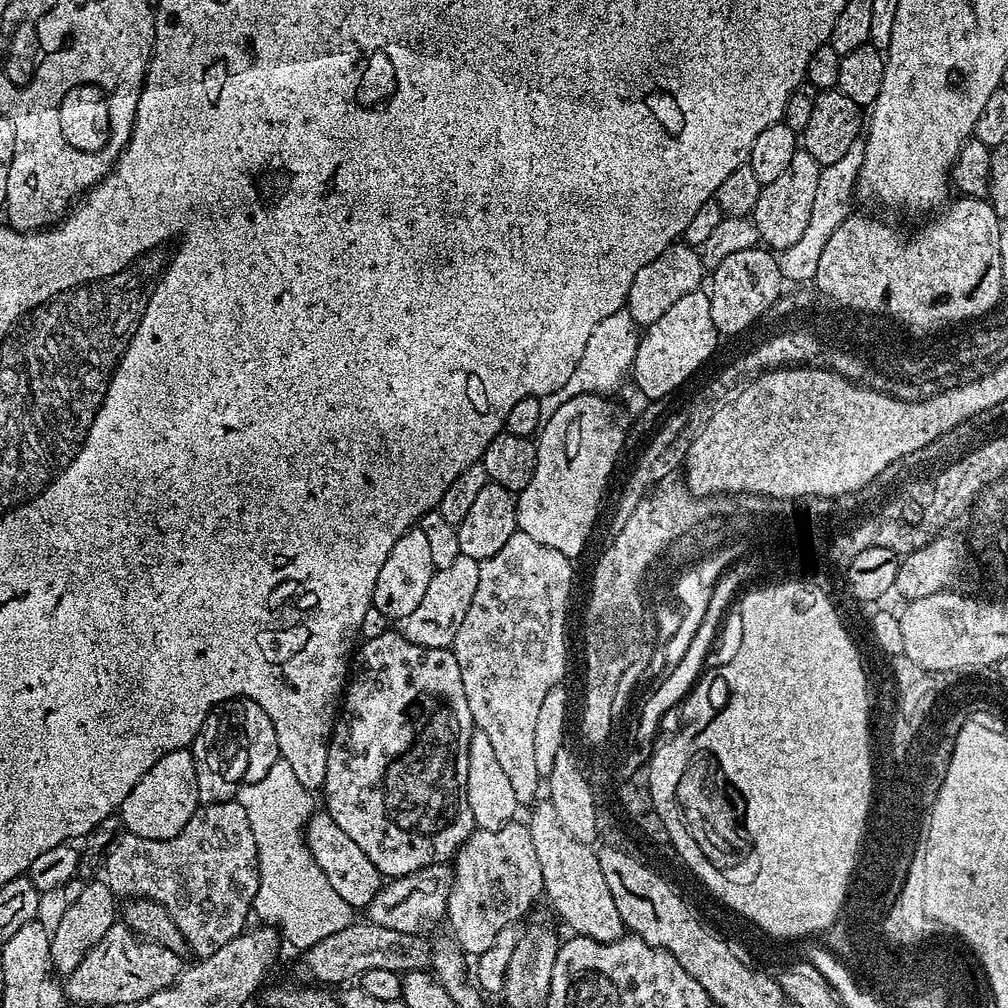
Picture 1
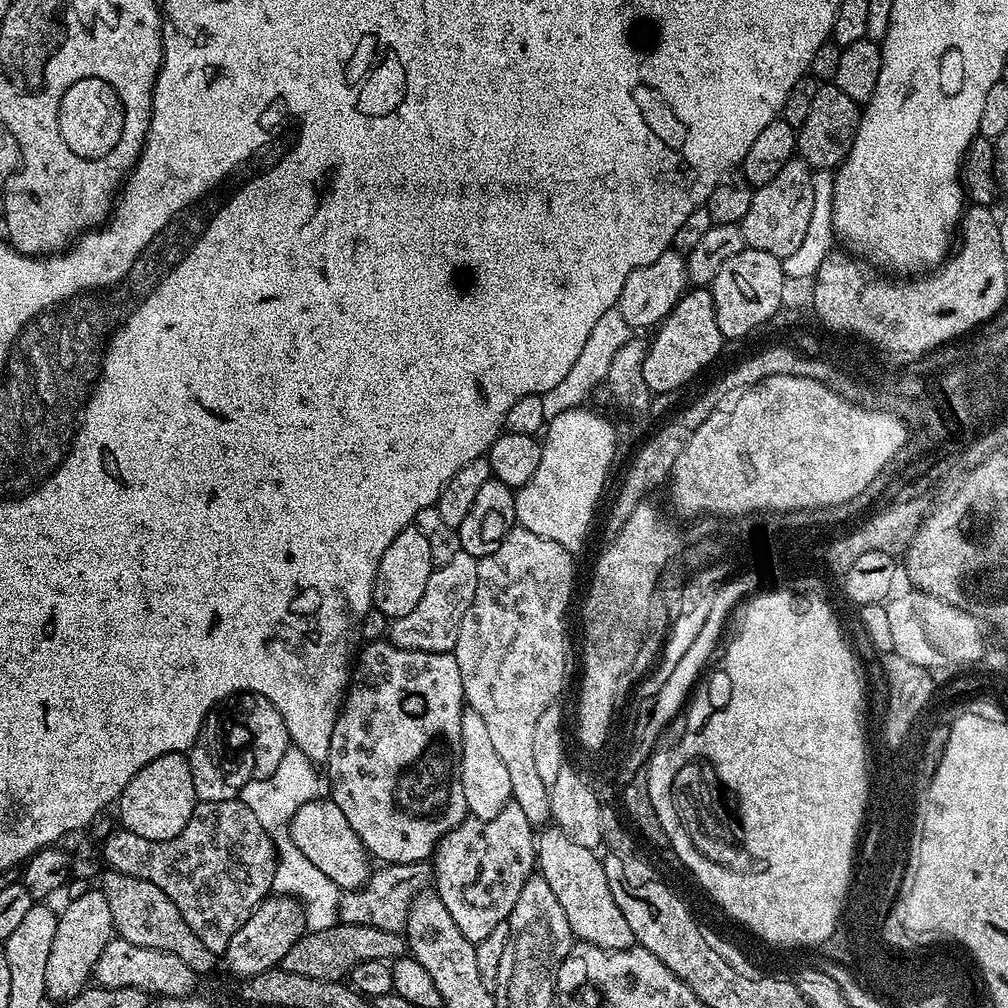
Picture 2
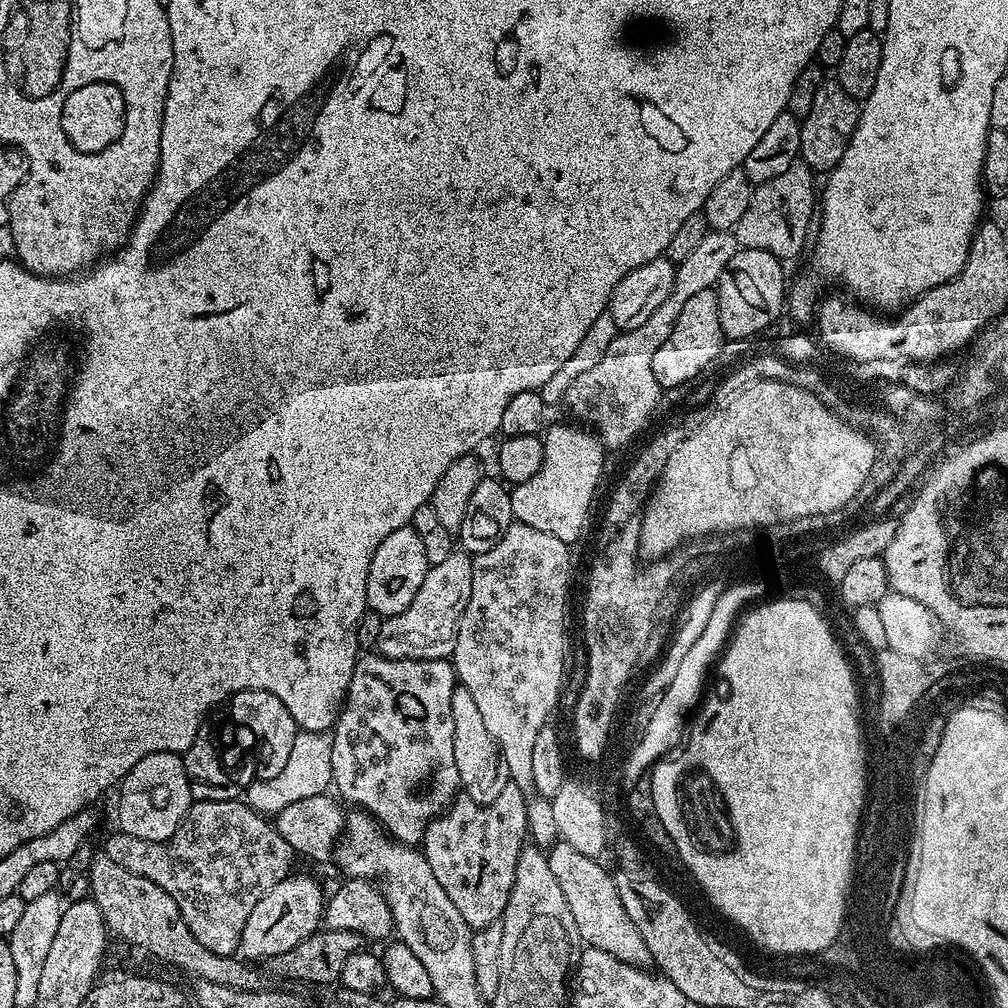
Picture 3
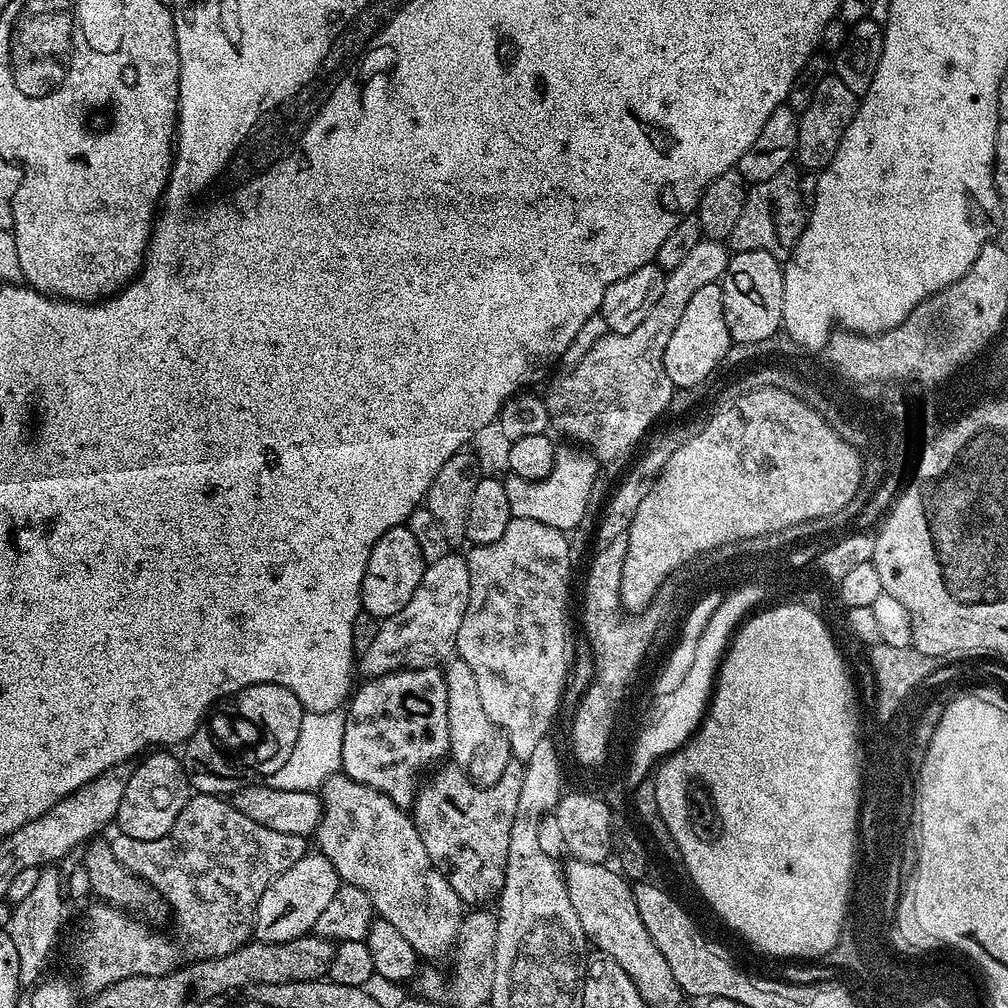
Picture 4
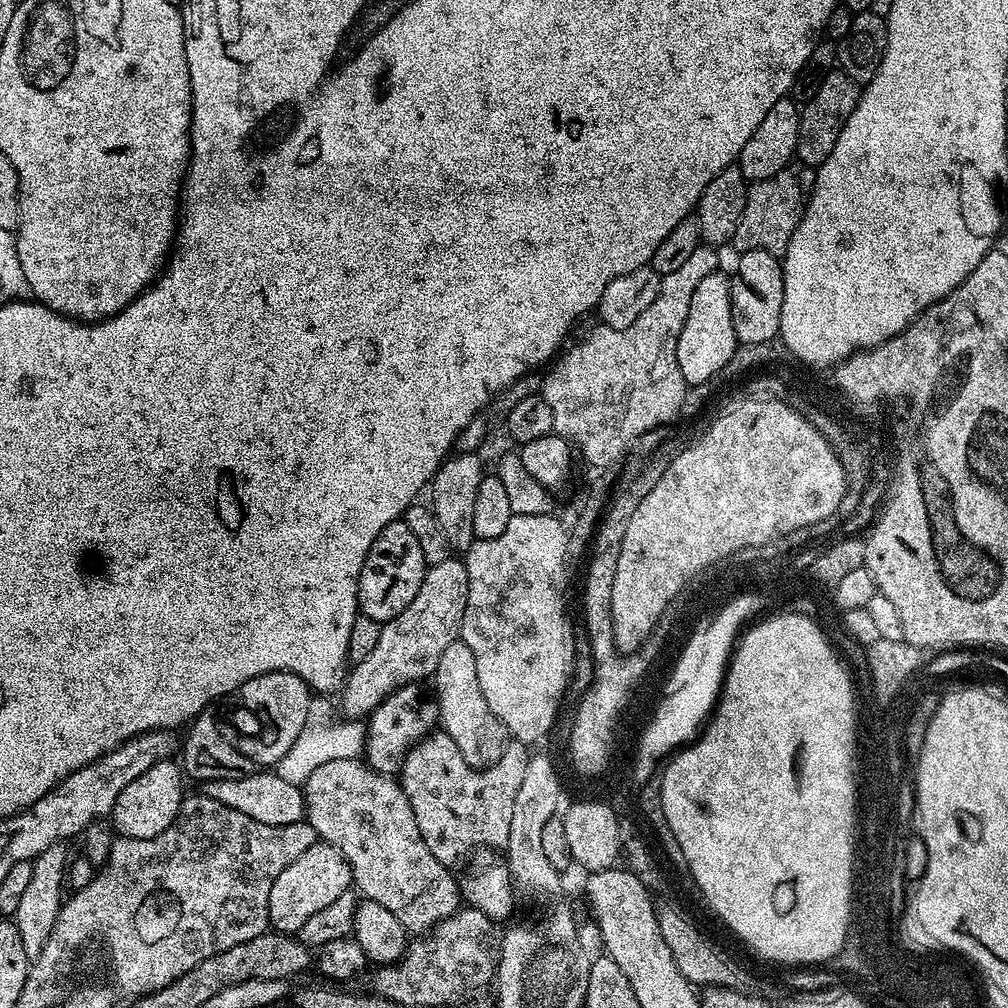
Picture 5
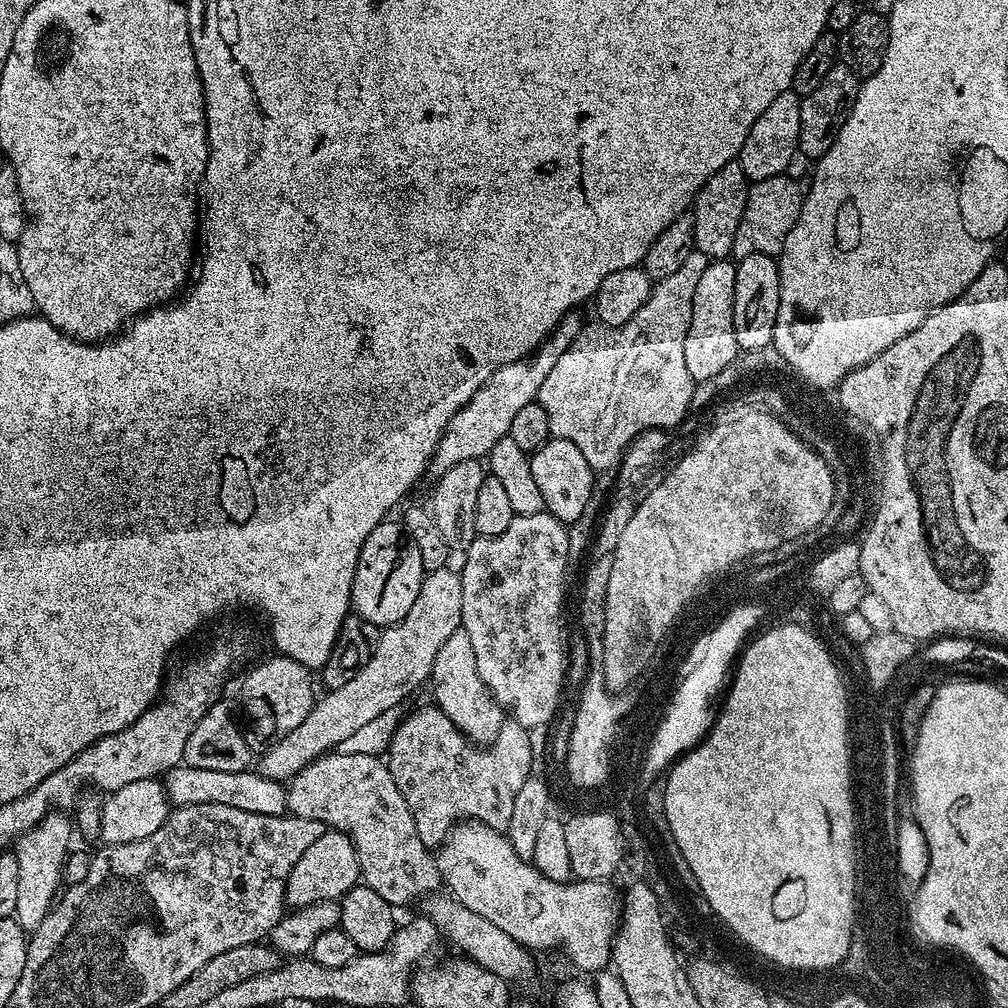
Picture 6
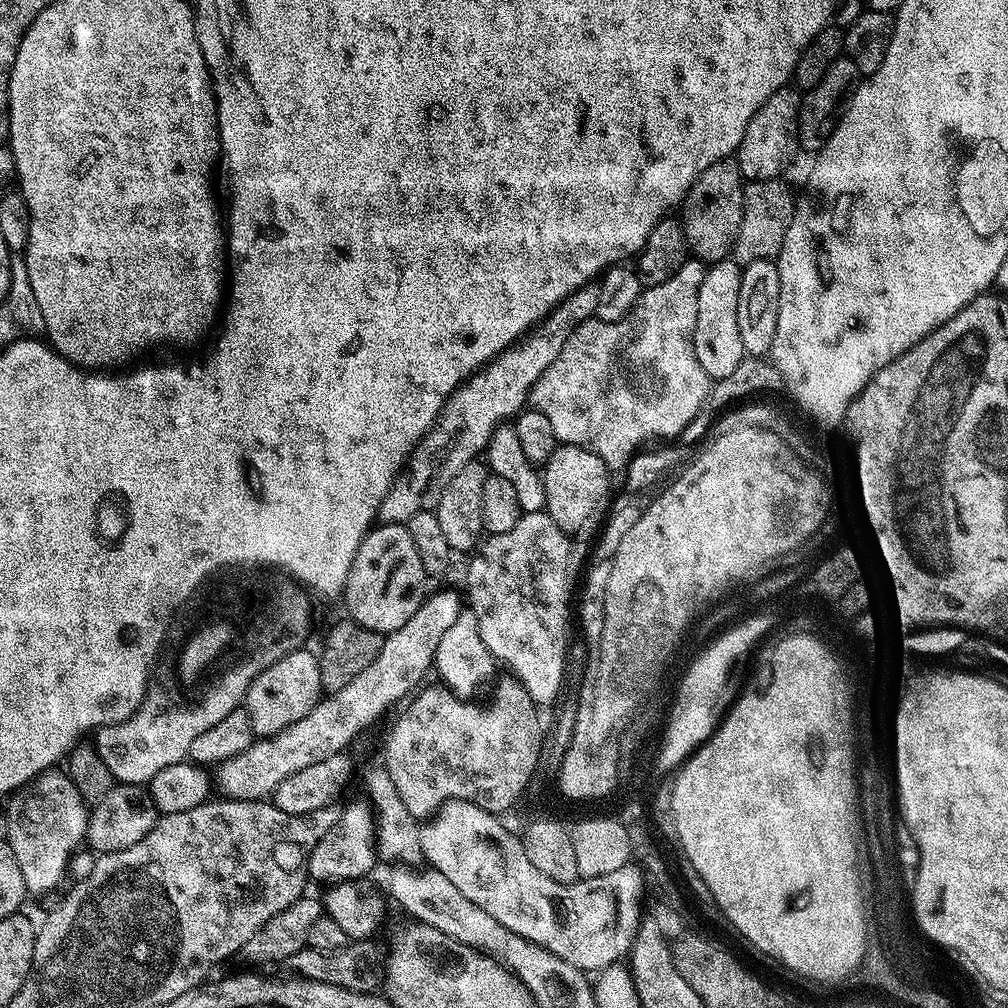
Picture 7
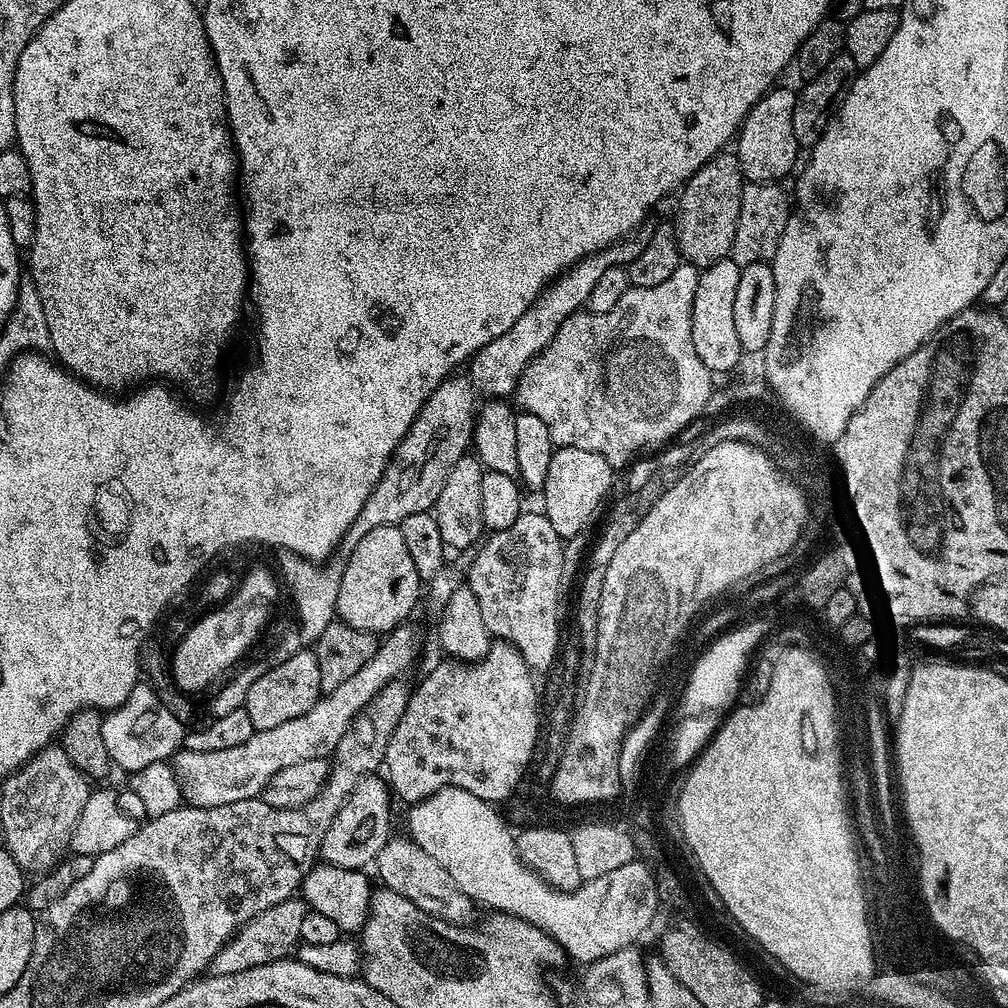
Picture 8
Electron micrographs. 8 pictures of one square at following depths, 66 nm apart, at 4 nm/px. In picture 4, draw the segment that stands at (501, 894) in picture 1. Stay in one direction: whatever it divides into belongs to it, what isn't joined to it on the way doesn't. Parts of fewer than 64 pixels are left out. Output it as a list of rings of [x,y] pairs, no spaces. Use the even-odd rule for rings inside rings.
[[[445,766],[437,767],[435,771],[423,781],[422,787],[416,793],[416,800],[412,803],[410,815],[413,822],[416,823],[418,838],[422,838],[422,846],[426,846],[426,854],[430,854],[430,862],[434,862],[434,866],[444,875],[446,882],[450,882],[450,886],[454,886],[454,894],[458,894],[458,898],[463,900],[465,905],[488,906],[491,905],[488,904],[491,900],[493,903],[493,901],[499,897],[502,886],[504,885],[504,879],[506,878],[506,854],[510,854],[510,830],[513,829],[514,822],[510,822],[510,818],[506,816],[506,814],[510,814],[510,812],[504,812],[504,816],[500,818],[502,812],[496,812],[496,810],[500,810],[500,808],[496,808],[496,804],[490,804],[490,806],[486,804],[486,806],[482,806],[482,804],[480,804],[480,796],[478,796],[478,794],[470,794],[470,792],[479,790],[479,787],[473,783],[472,780],[468,779],[468,775],[466,775],[461,768],[455,766],[449,766],[449,768],[444,767]]]

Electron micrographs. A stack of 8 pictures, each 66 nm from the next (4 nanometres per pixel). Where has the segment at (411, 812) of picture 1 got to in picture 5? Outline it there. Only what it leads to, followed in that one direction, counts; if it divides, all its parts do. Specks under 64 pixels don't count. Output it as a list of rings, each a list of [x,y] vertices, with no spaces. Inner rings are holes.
[[[419,683],[407,684],[394,690],[367,717],[366,739],[362,749],[369,768],[385,774],[399,773],[408,749],[437,727],[440,711],[435,699],[423,692]]]

